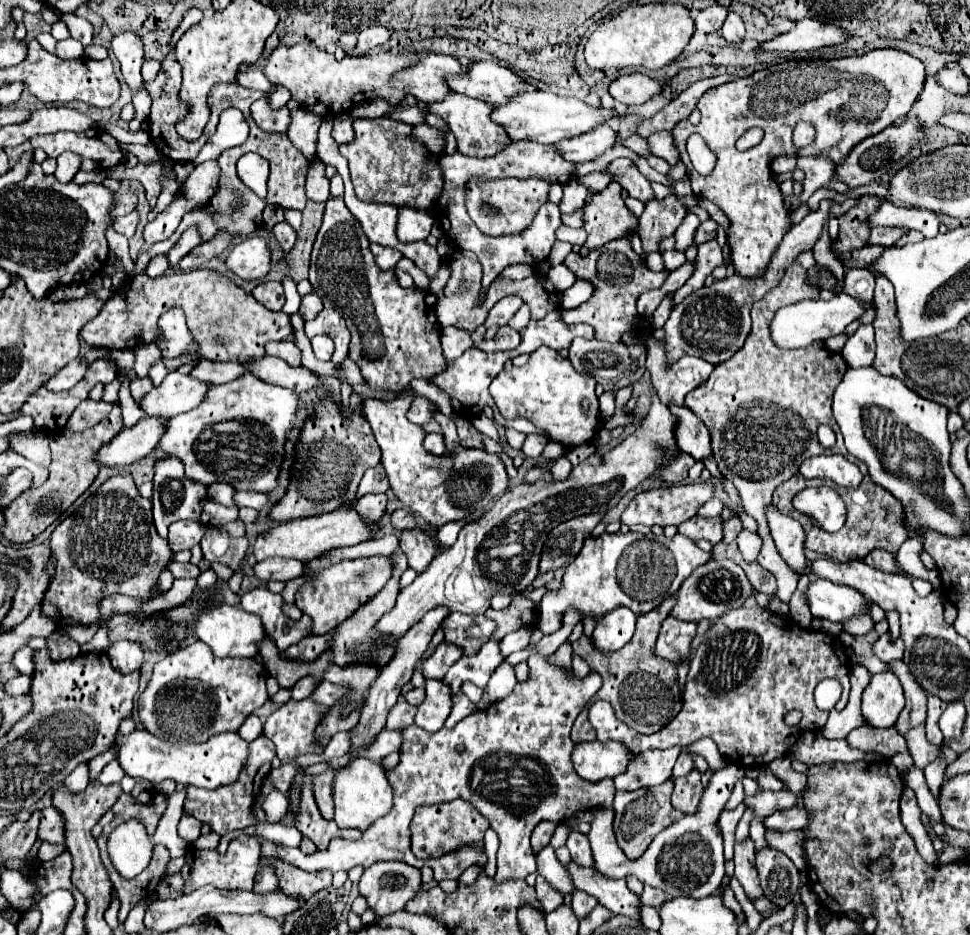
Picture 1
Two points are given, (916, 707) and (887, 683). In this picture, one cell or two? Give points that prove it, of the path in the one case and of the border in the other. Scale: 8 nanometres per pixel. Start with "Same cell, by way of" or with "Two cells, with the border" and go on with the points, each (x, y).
Two cells, with the border (885, 672), (893, 673), (898, 678), (898, 681), (900, 681), (900, 685), (904, 690), (905, 707), (902, 709), (895, 727)

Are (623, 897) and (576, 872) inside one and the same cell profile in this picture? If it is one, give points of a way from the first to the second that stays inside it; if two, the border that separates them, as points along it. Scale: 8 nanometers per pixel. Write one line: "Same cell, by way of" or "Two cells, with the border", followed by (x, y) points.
Same cell, by way of (602, 884)

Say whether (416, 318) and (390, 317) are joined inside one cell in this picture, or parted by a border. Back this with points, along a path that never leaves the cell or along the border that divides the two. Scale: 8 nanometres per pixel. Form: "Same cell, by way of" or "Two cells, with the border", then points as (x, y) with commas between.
Same cell, by way of (403, 316)

